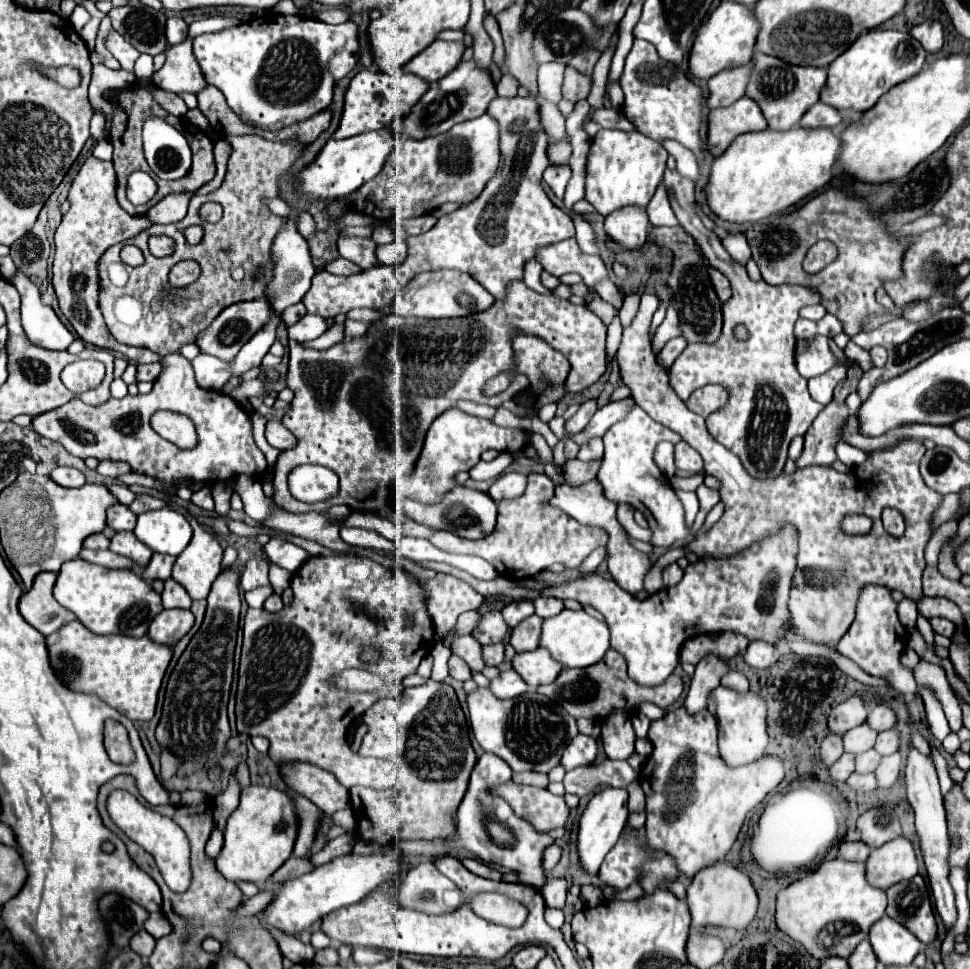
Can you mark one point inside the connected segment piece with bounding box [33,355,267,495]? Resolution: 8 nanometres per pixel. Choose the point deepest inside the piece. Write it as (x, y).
(119, 430)

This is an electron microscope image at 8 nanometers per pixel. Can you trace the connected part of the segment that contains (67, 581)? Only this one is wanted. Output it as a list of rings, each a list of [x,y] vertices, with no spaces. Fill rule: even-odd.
[[[81,557],[63,563],[53,589],[55,599],[75,613],[75,617],[93,633],[121,633],[131,637],[147,635],[151,621],[163,611],[161,595],[135,571],[107,569],[83,561]]]

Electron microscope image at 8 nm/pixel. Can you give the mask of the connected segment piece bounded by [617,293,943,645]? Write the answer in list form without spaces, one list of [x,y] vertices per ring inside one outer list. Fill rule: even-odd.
[[[643,295],[641,303],[639,303],[639,311],[635,315],[635,319],[631,321],[629,327],[623,329],[623,339],[617,351],[617,361],[621,367],[621,375],[625,385],[631,389],[633,399],[639,407],[643,407],[645,413],[649,413],[657,423],[669,427],[671,431],[679,433],[683,437],[683,441],[687,441],[693,449],[697,449],[705,461],[705,473],[713,475],[721,481],[719,487],[719,495],[721,495],[721,503],[725,505],[725,513],[723,517],[711,527],[711,531],[705,537],[699,537],[691,543],[687,543],[685,547],[671,547],[669,551],[665,551],[663,557],[659,557],[655,563],[661,565],[669,565],[673,561],[677,561],[679,557],[685,557],[687,553],[695,553],[697,557],[713,557],[713,559],[721,559],[721,557],[733,557],[739,555],[743,551],[747,551],[753,543],[761,543],[767,537],[779,535],[781,529],[785,525],[793,525],[797,529],[797,567],[793,573],[793,583],[791,583],[791,593],[789,593],[789,601],[787,601],[787,609],[791,615],[791,625],[789,631],[797,637],[803,637],[807,641],[813,643],[821,643],[821,645],[837,645],[839,639],[847,633],[851,621],[855,619],[855,593],[859,593],[859,585],[867,585],[867,583],[875,583],[875,585],[883,585],[887,589],[899,589],[905,593],[905,597],[909,599],[917,599],[921,595],[921,573],[925,569],[925,559],[923,559],[923,551],[933,535],[933,515],[939,509],[943,495],[935,493],[931,487],[927,487],[923,483],[923,477],[919,473],[919,463],[923,459],[925,447],[921,441],[901,441],[899,445],[895,445],[889,451],[877,451],[873,455],[869,455],[869,459],[855,471],[847,471],[847,473],[837,473],[833,467],[807,467],[807,469],[797,469],[793,475],[779,475],[773,481],[759,481],[753,479],[741,465],[741,461],[723,445],[719,445],[711,433],[705,427],[705,419],[695,415],[693,411],[689,411],[685,407],[685,403],[675,397],[675,393],[671,393],[671,387],[667,385],[667,373],[659,369],[659,365],[655,363],[655,355],[651,353],[651,339],[649,339],[649,329],[651,329],[651,319],[653,313],[659,305],[659,299],[655,295]],[[885,507],[895,507],[903,517],[905,517],[905,533],[903,537],[891,537],[883,527],[881,527],[881,509]],[[849,513],[861,513],[873,519],[873,527],[867,535],[857,535],[857,537],[849,537],[839,529],[839,521],[843,519],[843,515]]]

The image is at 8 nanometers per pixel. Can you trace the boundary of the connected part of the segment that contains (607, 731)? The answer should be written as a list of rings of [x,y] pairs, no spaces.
[[[611,713],[601,727],[605,753],[611,761],[627,761],[635,753],[635,733],[629,713]]]

